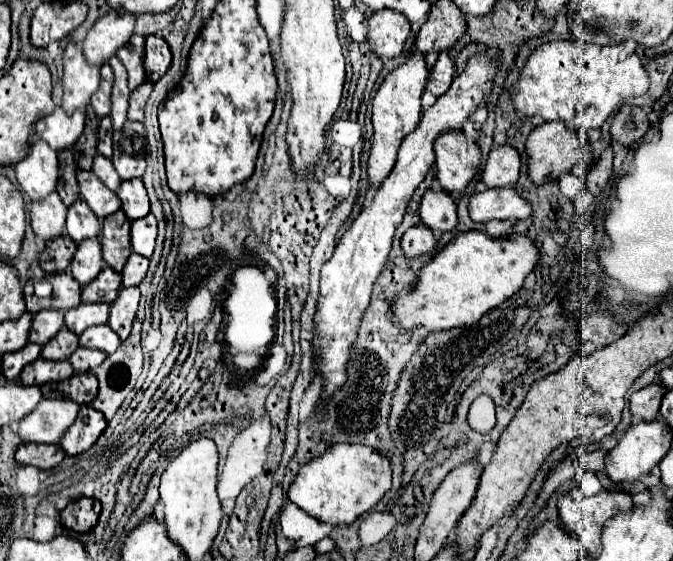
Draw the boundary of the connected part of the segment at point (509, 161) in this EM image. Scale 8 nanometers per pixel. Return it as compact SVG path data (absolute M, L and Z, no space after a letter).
M497 146L489 152L487 164L481 172L481 182L487 188L503 188L503 186L513 186L519 178L519 168L521 168L521 158L519 152L511 146Z

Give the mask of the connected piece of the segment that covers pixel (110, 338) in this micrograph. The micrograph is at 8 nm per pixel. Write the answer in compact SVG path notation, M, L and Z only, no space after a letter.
M107 324L89 326L79 338L81 338L81 346L103 350L107 354L113 354L121 344L121 338Z

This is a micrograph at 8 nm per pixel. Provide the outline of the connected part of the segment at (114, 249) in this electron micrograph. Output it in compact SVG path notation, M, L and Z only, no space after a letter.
M119 210L105 218L103 222L103 260L115 272L121 272L129 254L131 254L131 236L129 236L131 220L125 218L125 212Z

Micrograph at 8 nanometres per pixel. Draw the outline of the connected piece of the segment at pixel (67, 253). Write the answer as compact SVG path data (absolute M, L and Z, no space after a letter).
M65 234L61 238L55 238L55 240L49 240L45 250L41 252L41 258L39 258L39 266L47 272L47 274L53 274L53 272L61 272L61 270L67 270L67 266L71 264L71 258L77 250L77 244Z

